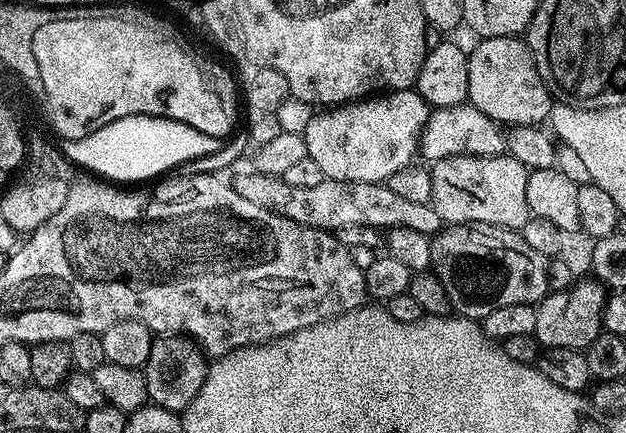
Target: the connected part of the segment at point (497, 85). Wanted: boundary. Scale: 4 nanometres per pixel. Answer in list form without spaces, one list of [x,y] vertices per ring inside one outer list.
[[[511,36],[484,38],[477,44],[479,46],[468,54],[469,105],[480,108],[484,116],[510,128],[545,123],[550,117],[552,105],[550,89],[544,84],[525,41]]]

